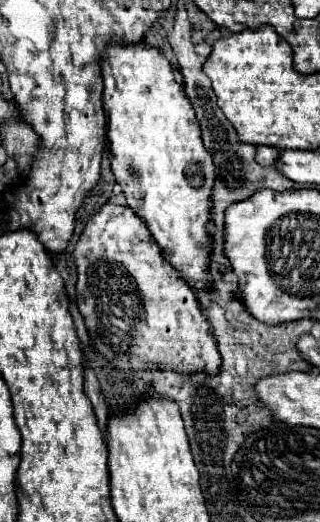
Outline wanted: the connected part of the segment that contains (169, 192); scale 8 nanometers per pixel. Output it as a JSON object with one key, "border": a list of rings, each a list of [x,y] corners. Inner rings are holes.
{"border":[[[146,42],[124,46],[110,44],[102,58],[104,76],[104,112],[108,118],[110,162],[116,182],[128,200],[128,206],[140,216],[156,244],[162,248],[164,258],[180,272],[182,280],[198,290],[198,282],[210,288],[210,234],[206,224],[212,210],[212,186],[214,186],[214,162],[206,152],[200,136],[198,118],[184,94],[184,88],[176,82],[170,62]]]}

